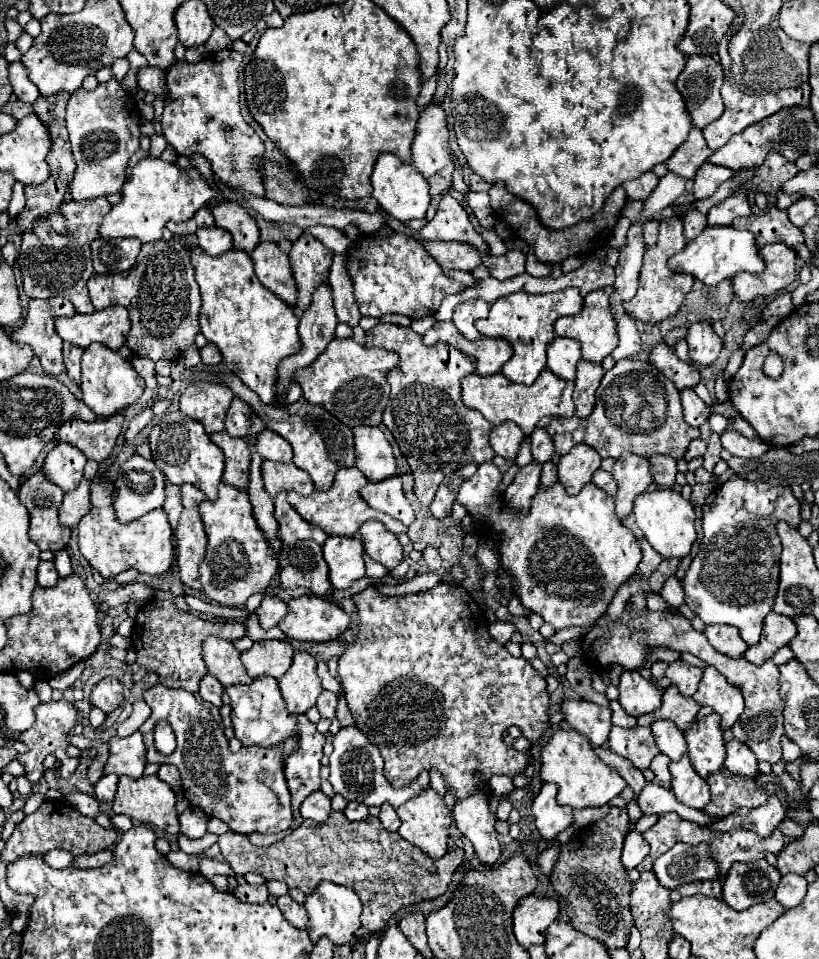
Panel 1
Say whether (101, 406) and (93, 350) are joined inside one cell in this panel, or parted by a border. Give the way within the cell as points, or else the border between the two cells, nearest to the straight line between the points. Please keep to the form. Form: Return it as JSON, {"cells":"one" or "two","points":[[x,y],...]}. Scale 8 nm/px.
{"cells":"one","points":[[93,387]]}

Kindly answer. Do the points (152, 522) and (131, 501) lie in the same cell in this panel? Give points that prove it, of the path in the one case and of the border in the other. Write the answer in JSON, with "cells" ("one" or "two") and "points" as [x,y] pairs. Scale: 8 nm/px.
{"cells":"two","points":[[114,481],[115,494],[113,505],[115,515],[118,515],[118,518],[123,523],[130,523],[132,520],[162,507]]}

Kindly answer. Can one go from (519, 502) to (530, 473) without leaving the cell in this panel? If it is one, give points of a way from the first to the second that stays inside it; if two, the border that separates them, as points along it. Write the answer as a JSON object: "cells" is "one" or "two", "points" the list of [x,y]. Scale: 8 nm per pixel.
{"cells":"one","points":[[526,488]]}

